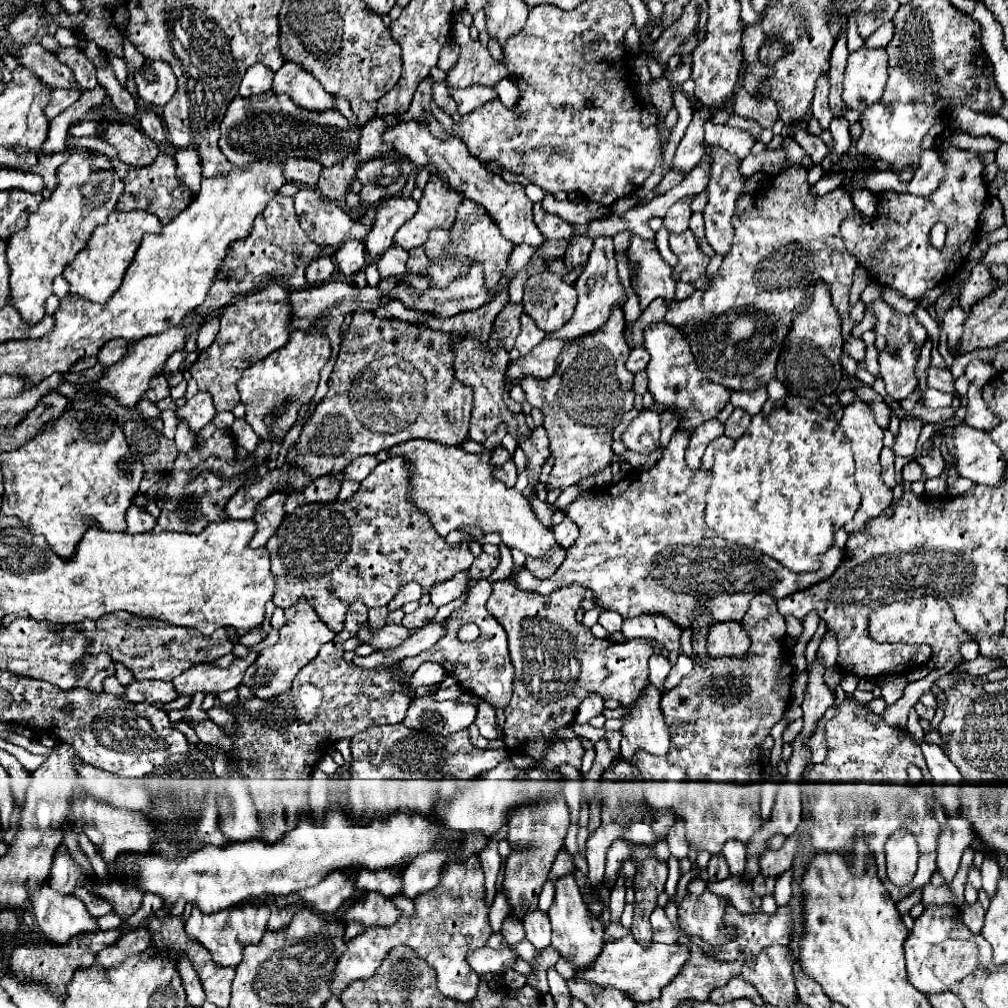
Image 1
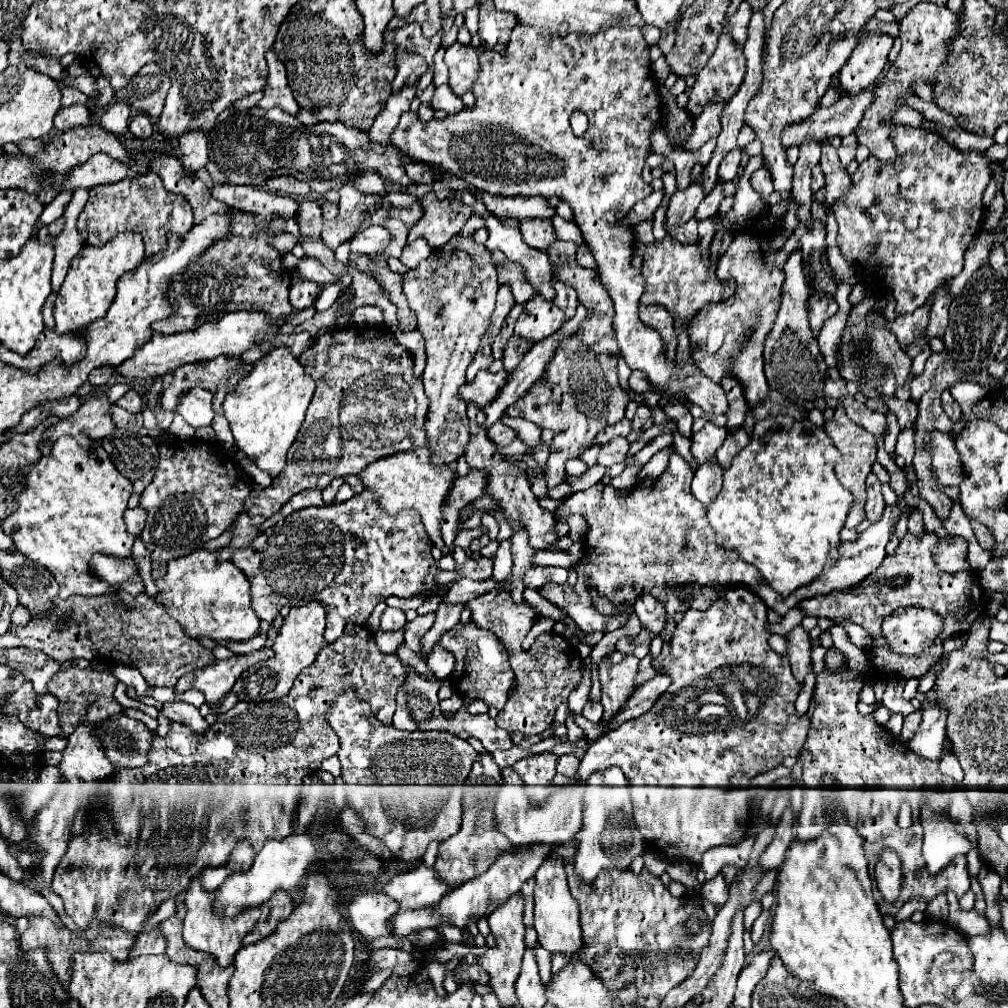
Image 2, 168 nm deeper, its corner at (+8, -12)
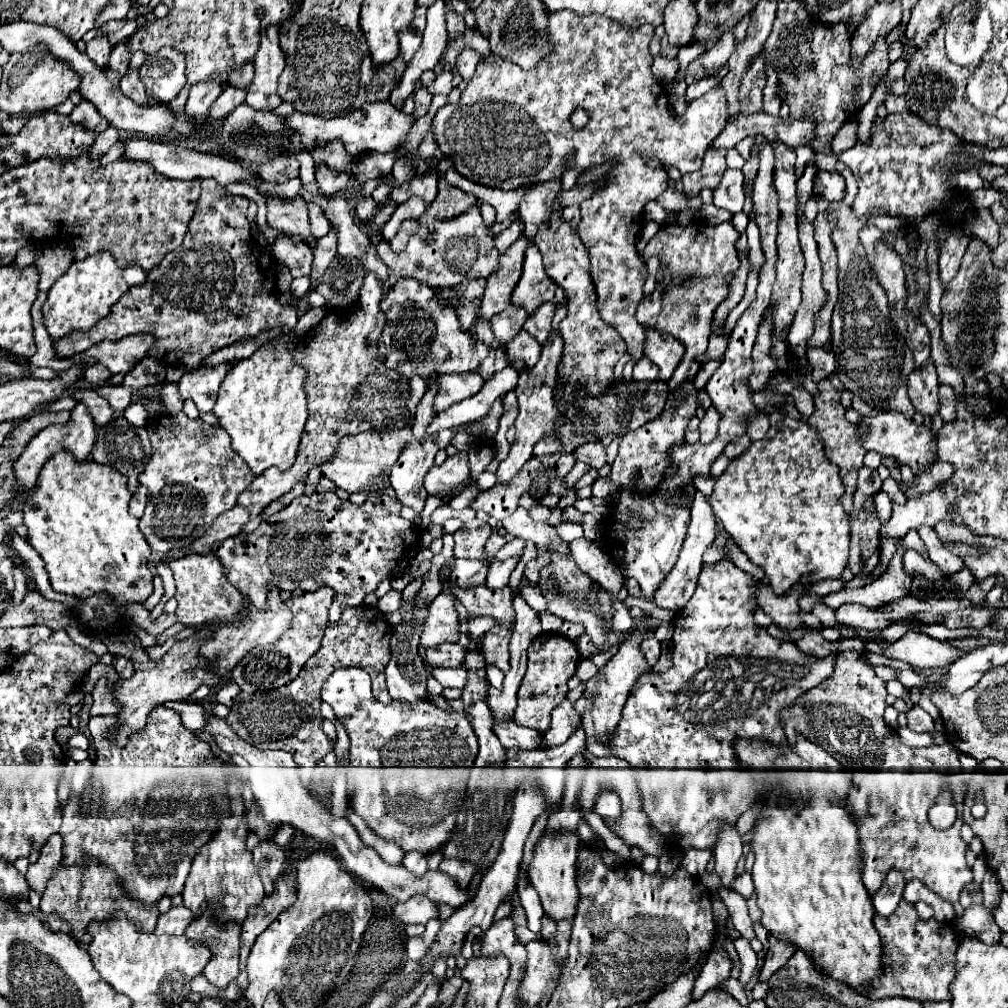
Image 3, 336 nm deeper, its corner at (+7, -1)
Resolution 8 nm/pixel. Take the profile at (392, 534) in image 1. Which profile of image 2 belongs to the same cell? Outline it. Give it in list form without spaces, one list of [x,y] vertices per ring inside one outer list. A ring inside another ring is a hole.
[[[364,491],[350,501],[332,503],[324,507],[306,507],[300,509],[284,521],[278,521],[274,527],[266,529],[244,549],[232,553],[232,563],[248,577],[252,591],[252,609],[256,615],[272,623],[282,607],[292,607],[308,601],[320,601],[326,607],[326,641],[334,643],[346,623],[366,625],[366,619],[374,607],[392,595],[396,597],[416,597],[422,591],[424,577],[438,577],[440,569],[430,555],[430,537],[422,525],[422,519],[416,511],[402,511],[400,515],[388,515],[374,503],[374,495]]]

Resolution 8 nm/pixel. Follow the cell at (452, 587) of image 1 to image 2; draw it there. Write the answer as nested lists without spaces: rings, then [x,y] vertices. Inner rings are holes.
[[[490,577],[488,581],[472,581],[472,579],[460,579],[454,581],[448,593],[444,595],[444,603],[466,603],[474,597],[480,597],[484,593],[490,593],[492,589],[504,589],[504,583]]]

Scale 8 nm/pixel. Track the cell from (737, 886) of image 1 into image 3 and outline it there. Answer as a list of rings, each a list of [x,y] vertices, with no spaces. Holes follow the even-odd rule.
[[[737,938],[735,948],[737,948],[737,954],[741,958],[741,976],[739,976],[739,982],[745,986],[751,980],[751,976],[755,974],[755,970],[757,970],[757,954],[749,946],[749,940],[745,940],[745,938]]]

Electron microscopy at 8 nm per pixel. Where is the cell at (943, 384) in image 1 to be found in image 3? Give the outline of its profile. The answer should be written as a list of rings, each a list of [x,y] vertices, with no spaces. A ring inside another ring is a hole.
[[[939,384],[939,414],[943,422],[955,420],[955,390],[949,384]]]

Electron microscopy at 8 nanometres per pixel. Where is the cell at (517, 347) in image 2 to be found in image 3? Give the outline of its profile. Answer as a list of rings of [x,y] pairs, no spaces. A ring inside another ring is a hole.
[[[521,330],[509,344],[505,344],[505,354],[507,354],[507,362],[519,360],[527,366],[535,366],[541,354],[541,344],[525,330]]]

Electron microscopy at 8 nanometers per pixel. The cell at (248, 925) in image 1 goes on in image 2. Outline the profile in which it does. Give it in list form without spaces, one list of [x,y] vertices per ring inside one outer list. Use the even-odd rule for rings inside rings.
[[[194,879],[186,891],[186,919],[184,919],[184,941],[188,947],[204,953],[212,953],[218,961],[220,967],[228,967],[234,961],[234,953],[242,947],[242,939],[246,931],[258,923],[260,919],[260,907],[254,907],[252,913],[240,913],[238,917],[218,917],[212,913],[212,903],[214,903],[214,893],[204,891],[200,879]]]

